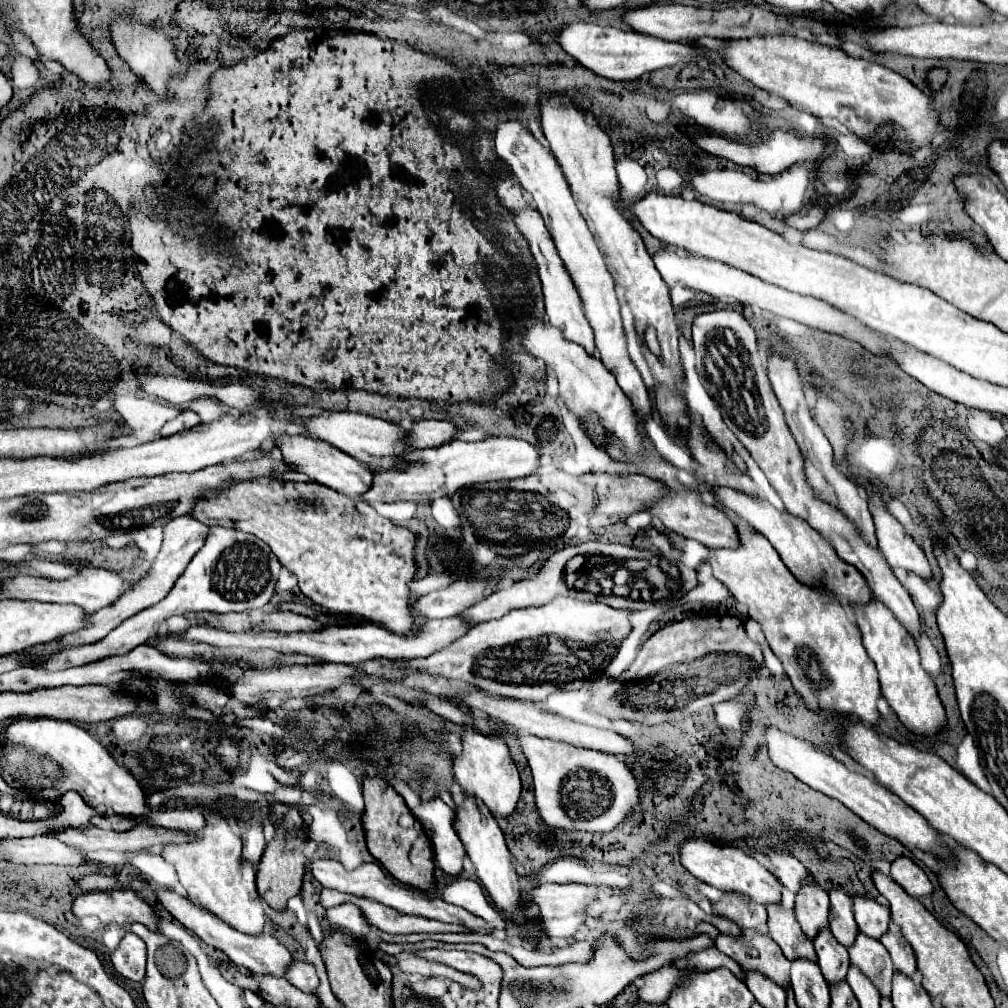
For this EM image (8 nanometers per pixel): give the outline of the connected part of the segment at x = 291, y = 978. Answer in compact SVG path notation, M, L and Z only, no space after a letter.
M292 960L292 964L288 966L284 978L288 978L288 982L290 982L292 986L296 986L298 990L304 990L304 992L308 992L308 994L318 988L316 970L314 970L314 966L308 964L308 962Z

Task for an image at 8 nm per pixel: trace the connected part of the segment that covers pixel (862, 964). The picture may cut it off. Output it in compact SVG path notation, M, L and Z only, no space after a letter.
M858 932L856 944L848 948L848 954L850 954L850 962L856 964L862 970L862 974L866 974L872 980L878 992L884 998L890 998L890 992L892 992L890 982L892 982L894 968L892 968L888 950L880 944L880 940L872 940L862 932Z

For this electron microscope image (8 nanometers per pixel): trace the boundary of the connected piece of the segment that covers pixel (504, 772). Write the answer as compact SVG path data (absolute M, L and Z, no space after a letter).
M464 728L462 736L462 754L454 756L454 778L456 782L470 794L480 798L490 812L494 814L494 818L504 820L506 816L510 816L516 808L516 802L520 798L522 786L520 786L520 776L518 770L510 758L508 752L508 744L502 736L486 736L482 732L476 732L474 728Z

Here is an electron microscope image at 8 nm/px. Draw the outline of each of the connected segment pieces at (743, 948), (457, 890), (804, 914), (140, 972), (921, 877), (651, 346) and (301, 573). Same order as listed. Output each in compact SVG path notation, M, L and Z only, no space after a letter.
M742 932L740 936L718 934L716 948L736 960L746 970L756 970L772 978L782 988L790 982L790 960L784 958L778 944L760 932Z
M450 880L442 890L442 900L484 918L494 924L494 928L504 930L504 918L498 916L498 910L486 900L482 886L476 880Z
M816 882L816 888L804 888L804 892L796 894L794 912L800 922L804 934L814 940L820 926L828 926L828 892Z
M126 932L120 946L110 954L110 960L124 978L142 982L146 972L146 944L132 932Z
M906 856L896 858L890 864L890 874L912 898L922 898L922 896L932 894L932 884L930 884L928 876L924 874L924 870Z
M646 328L646 330L642 332L642 342L644 342L644 346L646 346L654 356L660 356L660 344L658 344L658 340L656 340L656 330L654 330L654 328Z
M288 470L282 476L260 476L260 480L232 484L228 492L212 492L212 496L204 496L204 500L196 502L190 516L196 516L196 520L208 526L230 526L258 536L270 546L280 564L298 576L302 594L324 610L362 616L396 634L410 632L412 608L408 582L416 572L414 534L382 518L370 504L314 484L304 474Z

